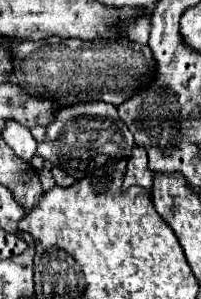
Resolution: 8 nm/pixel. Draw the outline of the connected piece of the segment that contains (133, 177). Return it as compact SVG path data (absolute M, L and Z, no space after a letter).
M135 147L133 149L133 155L127 161L123 189L131 187L131 185L139 185L139 187L143 187L143 189L149 191L151 189L151 183L153 183L153 171L149 171L145 147Z

